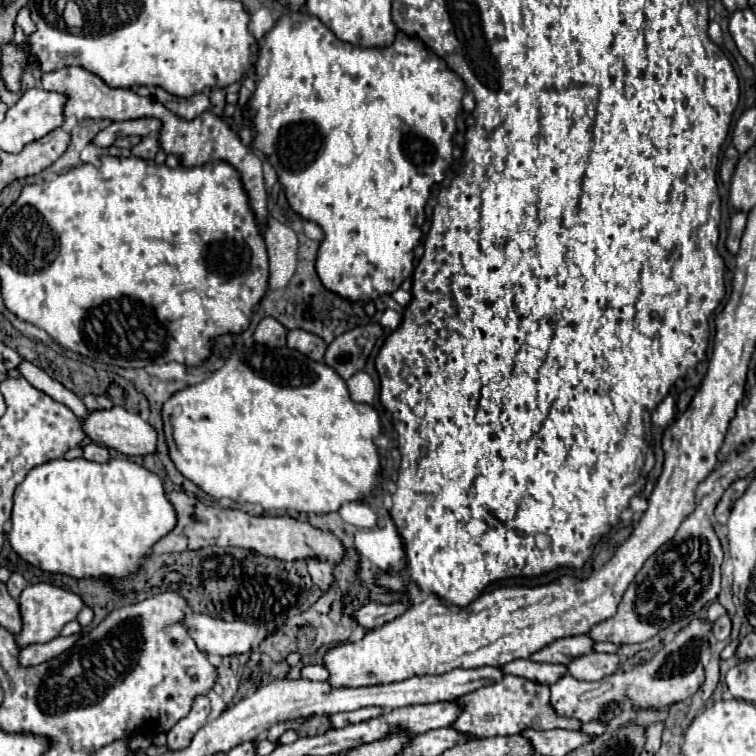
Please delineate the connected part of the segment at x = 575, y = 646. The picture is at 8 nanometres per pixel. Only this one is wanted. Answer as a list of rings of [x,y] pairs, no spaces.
[[[576,635],[576,637],[564,637],[554,641],[552,645],[536,651],[530,659],[538,663],[562,663],[568,665],[572,659],[592,653],[594,641],[588,635]]]

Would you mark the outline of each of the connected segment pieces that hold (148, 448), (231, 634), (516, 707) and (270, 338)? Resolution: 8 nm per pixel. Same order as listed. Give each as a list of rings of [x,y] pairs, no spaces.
[[[118,405],[112,407],[110,411],[108,409],[90,411],[88,417],[82,419],[82,431],[96,445],[116,449],[124,455],[148,455],[148,453],[154,453],[154,449],[156,449],[156,431],[154,431],[154,427],[148,421],[140,419],[134,413],[128,413],[124,407],[118,407]]]
[[[204,613],[186,615],[182,625],[202,653],[222,657],[252,651],[270,631],[274,631],[272,627],[256,627],[242,621],[228,623]]]
[[[504,675],[502,681],[480,687],[462,699],[456,699],[456,703],[464,709],[458,721],[452,725],[454,729],[470,735],[470,737],[496,737],[496,735],[514,735],[522,733],[526,729],[534,731],[548,731],[548,729],[572,729],[580,731],[582,721],[578,719],[566,719],[552,711],[550,707],[550,687],[542,683],[528,681],[524,677],[516,675]]]
[[[264,317],[254,331],[254,339],[262,345],[284,347],[286,345],[286,333],[288,333],[288,329],[282,323],[278,323],[274,317]]]

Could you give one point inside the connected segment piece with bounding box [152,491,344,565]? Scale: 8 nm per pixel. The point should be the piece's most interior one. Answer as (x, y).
(283, 537)

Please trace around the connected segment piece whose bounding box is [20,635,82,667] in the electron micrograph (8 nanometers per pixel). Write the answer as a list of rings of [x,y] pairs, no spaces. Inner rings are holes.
[[[70,635],[70,637],[56,637],[48,643],[42,645],[28,645],[20,651],[20,663],[26,665],[40,665],[44,661],[50,661],[54,657],[58,657],[62,651],[68,651],[82,635]]]

